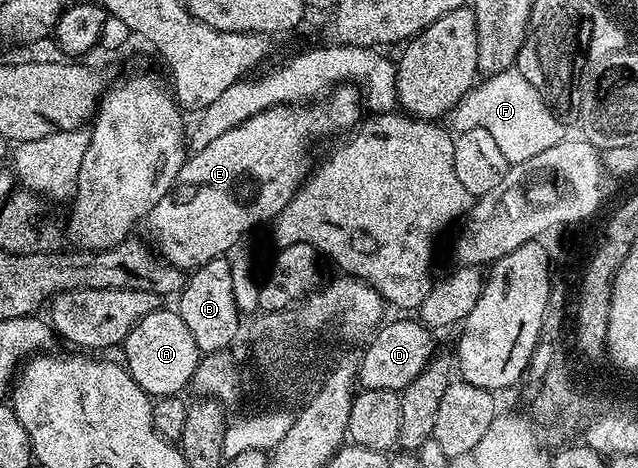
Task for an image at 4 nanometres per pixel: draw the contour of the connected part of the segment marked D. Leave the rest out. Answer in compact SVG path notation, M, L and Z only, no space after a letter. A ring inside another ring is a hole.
M412 320L387 321L369 339L370 344L362 358L359 357L356 375L363 389L401 392L430 362L436 350L433 333L421 321Z

